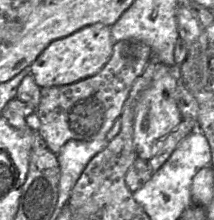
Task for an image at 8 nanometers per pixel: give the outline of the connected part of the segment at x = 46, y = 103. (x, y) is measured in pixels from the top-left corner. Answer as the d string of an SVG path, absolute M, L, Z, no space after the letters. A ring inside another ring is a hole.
M137 39L120 40L114 43L109 61L97 74L72 84L41 88L35 112L41 122L38 132L48 149L57 155L69 140L105 138L119 118L133 83L151 58L152 50L146 43Z

